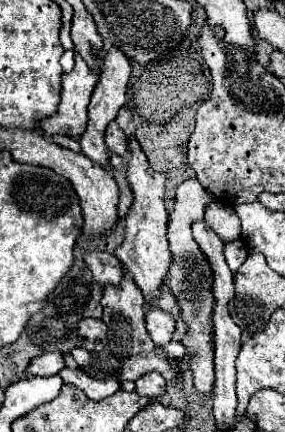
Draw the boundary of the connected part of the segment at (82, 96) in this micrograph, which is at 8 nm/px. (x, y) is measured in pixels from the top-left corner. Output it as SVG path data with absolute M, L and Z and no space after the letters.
M78 53L76 65L70 73L62 75L62 101L54 117L42 121L42 129L48 135L70 135L78 139L88 123L88 103L90 95L100 79L102 71L102 53L96 55L96 69L92 69Z

